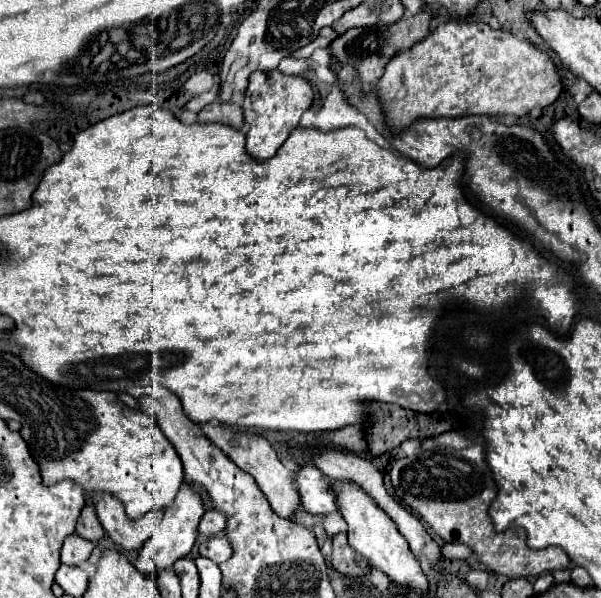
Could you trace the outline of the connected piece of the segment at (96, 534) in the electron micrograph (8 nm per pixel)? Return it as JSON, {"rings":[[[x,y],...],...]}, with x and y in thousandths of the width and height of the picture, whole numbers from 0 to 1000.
{"rings":[[[141,844],[141,848],[138,848],[138,858],[135,858],[131,871],[128,871],[128,888],[125,888],[125,891],[128,891],[131,898],[145,901],[145,905],[155,905],[155,908],[161,908],[161,905],[171,901],[175,885],[168,881],[168,875],[165,875],[165,868],[161,868],[158,848],[151,848],[151,844]]]}

